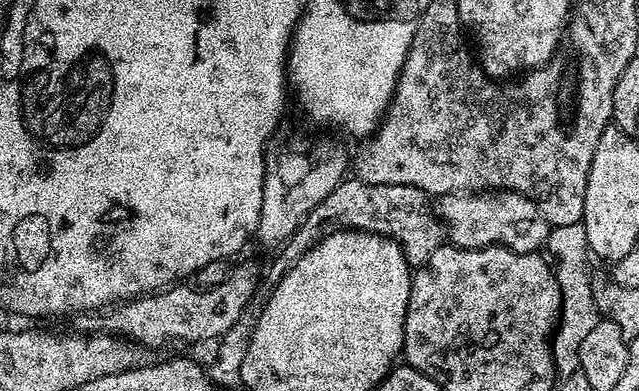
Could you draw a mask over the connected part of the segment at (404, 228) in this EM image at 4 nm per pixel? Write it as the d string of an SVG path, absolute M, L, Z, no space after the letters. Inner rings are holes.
M346 179L339 183L339 187L335 187L335 191L331 191L331 195L327 195L327 199L323 199L323 203L319 203L319 207L306 215L293 236L284 242L282 249L285 250L263 269L251 299L247 299L247 305L253 305L253 309L263 309L289 266L294 265L312 245L316 245L327 231L340 225L351 229L365 229L369 233L382 233L385 237L393 238L404 249L405 262L410 267L422 265L447 237L445 227L431 204L430 194L422 189L410 185L376 185Z

